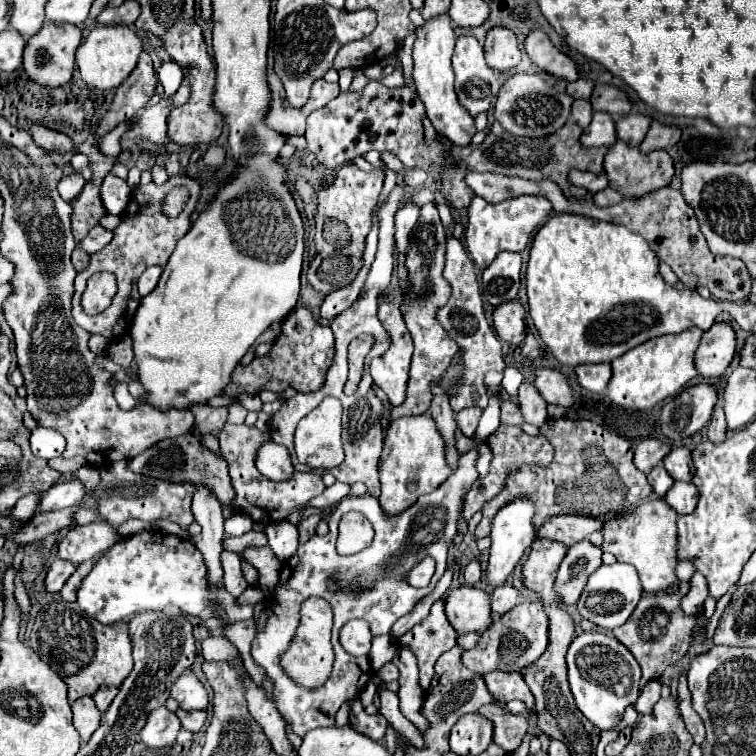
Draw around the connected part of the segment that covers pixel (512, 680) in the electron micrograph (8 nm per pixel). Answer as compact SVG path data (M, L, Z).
M494 670L484 674L484 682L492 694L492 698L500 704L508 704L510 700L518 698L526 704L526 710L534 708L534 696L532 692L526 688L524 678L520 672L502 672L502 670Z

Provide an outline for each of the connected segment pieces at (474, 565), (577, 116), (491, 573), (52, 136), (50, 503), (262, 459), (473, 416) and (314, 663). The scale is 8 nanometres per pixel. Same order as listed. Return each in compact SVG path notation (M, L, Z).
M472 560L472 562L466 564L466 568L464 568L464 580L466 580L466 584L474 584L474 586L480 584L480 580L482 580L482 568L480 568L478 560Z
M574 100L574 104L572 104L572 116L578 122L578 126L582 130L586 130L588 124L590 124L590 120L592 120L592 106L590 106L590 102L588 100Z
M516 496L514 500L508 500L492 518L492 534L490 534L492 546L488 550L490 556L488 556L488 566L486 566L488 584L492 584L492 586L502 584L508 578L508 574L514 570L514 566L522 558L522 554L528 550L532 540L536 538L534 526L532 526L534 512L536 512L536 506L528 496Z
M32 124L30 126L30 134L32 134L34 142L40 148L50 150L50 152L60 152L62 154L62 152L70 152L70 150L76 148L76 142L70 136L66 136L66 134L58 132L58 130L46 128L42 124Z
M76 474L62 482L56 482L56 486L52 486L50 492L52 500L48 500L48 492L44 492L38 510L64 510L70 506L78 506L86 494L84 482Z
M268 440L258 448L256 468L270 480L288 480L294 472L288 450L274 440Z
M464 408L456 414L456 422L458 422L464 436L472 436L476 432L480 416L482 416L480 408Z
M308 598L302 604L300 612L302 612L302 618L300 618L296 638L292 640L292 646L288 648L288 652L282 656L280 664L288 672L288 676L292 676L298 684L306 688L318 688L330 676L332 664L334 664L334 650L330 644L332 608L322 598Z

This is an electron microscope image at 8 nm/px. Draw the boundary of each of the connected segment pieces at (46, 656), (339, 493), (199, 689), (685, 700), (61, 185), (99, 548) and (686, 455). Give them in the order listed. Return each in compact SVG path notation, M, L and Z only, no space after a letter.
M62 598L44 604L38 612L28 644L66 682L70 702L80 696L92 696L102 684L120 686L132 670L128 624L120 622L116 626L104 626L94 618L88 618L76 602L68 604Z
M336 482L336 484L332 484L330 488L326 488L320 496L316 496L308 506L320 508L320 510L322 510L322 520L328 520L328 516L330 516L332 508L334 508L342 498L346 498L346 496L348 496L348 490L350 490L350 486L348 486L348 484Z
M186 670L170 688L172 698L184 710L204 710L208 706L208 692L192 670Z
M680 672L680 676L678 676L678 698L680 698L680 714L684 718L686 730L692 734L696 744L702 744L704 738L706 738L706 730L704 730L700 716L694 712L694 708L690 704L690 690L688 690L684 672Z
M72 174L58 182L57 190L64 200L74 200L78 196L78 190L82 190L82 184L84 184L84 178L78 174Z
M92 522L86 526L74 526L66 538L58 544L58 556L62 560L74 562L76 566L106 552L112 548L122 536L114 526L108 526L108 522Z
M674 446L672 452L664 458L664 466L674 480L690 482L694 478L694 464L692 452L688 446Z

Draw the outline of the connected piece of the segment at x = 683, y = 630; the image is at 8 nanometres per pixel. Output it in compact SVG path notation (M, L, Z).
M688 582L680 584L678 592L670 594L670 596L662 596L656 594L656 598L652 596L644 596L636 610L632 612L632 616L628 618L628 622L616 630L612 630L612 634L634 654L634 658L638 660L640 668L642 668L642 686L650 680L662 678L662 674L666 670L670 670L670 666L674 666L690 648L692 640L694 640L694 630L696 630L696 618L694 616L684 616L680 610L680 598L688 592Z

